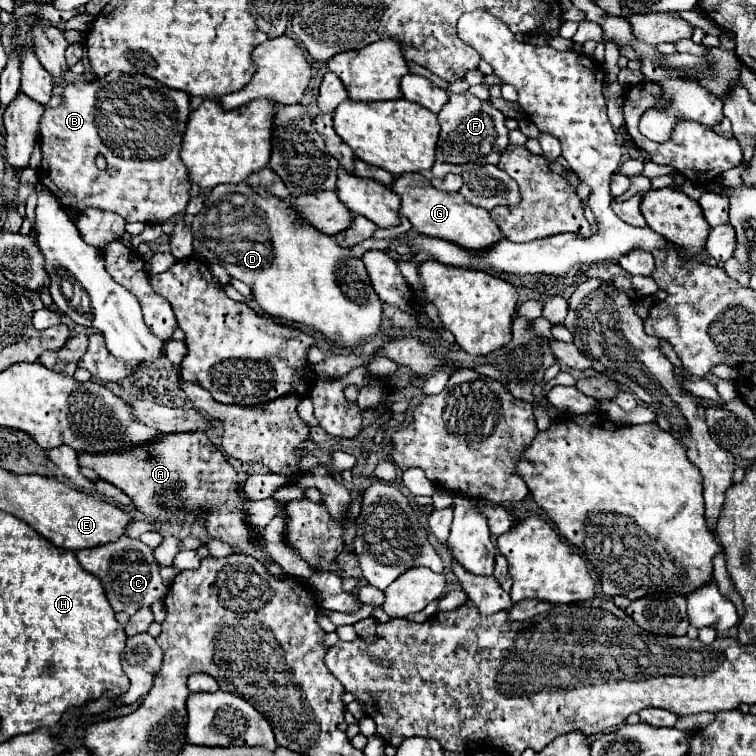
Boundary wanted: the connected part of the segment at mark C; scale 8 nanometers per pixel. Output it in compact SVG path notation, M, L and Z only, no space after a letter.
M121 538L119 542L107 546L79 550L77 560L85 572L97 576L103 582L107 600L115 612L127 612L133 616L139 608L161 602L167 594L167 588L159 576L159 564L155 562L153 552L141 540Z

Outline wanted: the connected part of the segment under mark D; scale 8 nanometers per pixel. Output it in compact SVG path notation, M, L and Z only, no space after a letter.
M247 182L215 186L205 196L203 210L193 220L193 236L193 248L207 258L209 264L223 266L233 278L251 286L253 300L265 314L321 330L329 340L339 340L347 348L363 344L369 336L379 332L381 300L369 282L363 260L353 258L351 250L339 246L333 236L299 220L295 208L277 200L271 192L261 196Z

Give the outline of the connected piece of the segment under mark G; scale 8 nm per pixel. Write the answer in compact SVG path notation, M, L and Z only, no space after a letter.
M403 174L391 186L395 194L401 198L401 216L407 216L413 224L413 230L429 236L453 242L471 252L483 252L495 246L503 238L499 226L493 222L487 210L469 204L459 192L439 192L431 186L431 182L421 174Z

